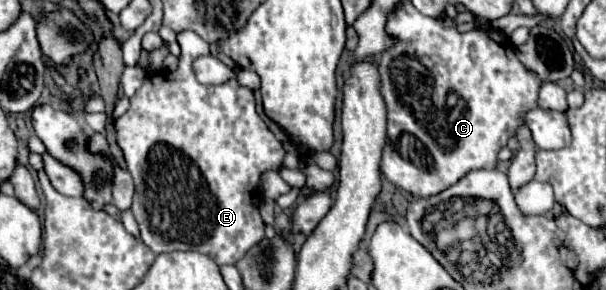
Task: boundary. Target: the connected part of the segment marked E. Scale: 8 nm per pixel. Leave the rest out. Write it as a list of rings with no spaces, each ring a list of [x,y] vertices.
[[[183,31],[177,35],[177,41],[181,43],[181,57],[179,57],[179,67],[175,71],[159,71],[161,75],[151,75],[143,81],[143,85],[137,89],[137,93],[129,99],[131,105],[129,109],[113,123],[115,127],[115,139],[117,145],[121,147],[125,161],[127,161],[127,169],[135,181],[135,195],[133,195],[133,205],[131,211],[135,215],[135,221],[139,225],[139,233],[141,233],[141,241],[153,251],[153,253],[167,253],[167,251],[197,251],[203,253],[207,257],[211,257],[217,265],[235,265],[249,247],[253,247],[255,243],[259,243],[259,239],[265,235],[265,223],[259,215],[259,205],[261,205],[261,191],[259,191],[259,177],[261,173],[265,173],[267,169],[281,169],[283,167],[283,159],[285,159],[285,149],[281,145],[281,141],[269,131],[269,127],[265,125],[265,121],[259,117],[257,113],[257,101],[251,89],[243,87],[237,83],[237,79],[231,79],[223,85],[203,85],[195,79],[195,71],[193,71],[193,61],[197,59],[197,47],[203,47],[203,39],[199,35],[195,35],[193,31]]]

